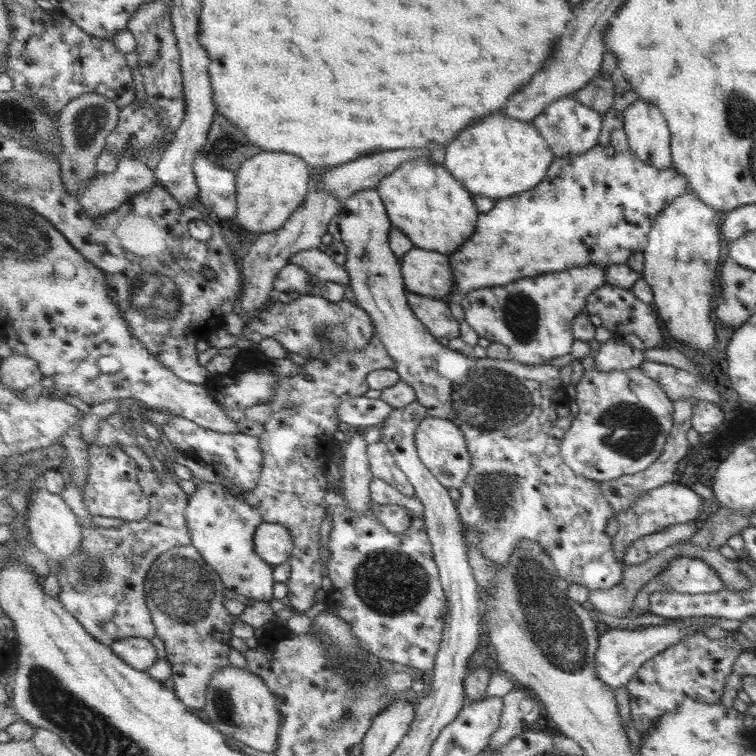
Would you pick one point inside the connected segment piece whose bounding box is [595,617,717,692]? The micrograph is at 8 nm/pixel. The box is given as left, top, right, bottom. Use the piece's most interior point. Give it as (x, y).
(622, 652)

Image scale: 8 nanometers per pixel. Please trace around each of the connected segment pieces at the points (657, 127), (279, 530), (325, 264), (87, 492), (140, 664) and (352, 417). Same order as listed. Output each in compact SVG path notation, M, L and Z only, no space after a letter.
M640 99L625 109L623 118L631 151L642 162L659 170L676 170L670 124L661 107Z
M263 522L254 535L254 548L273 567L288 562L294 553L294 540L283 525Z
M317 248L303 250L294 254L290 262L302 266L303 269L311 273L311 275L319 277L323 282L329 280L342 286L351 287L351 277L347 267L335 262L335 259L329 256L326 251Z
M93 444L89 447L91 468L84 490L84 502L92 516L123 519L125 522L143 521L149 517L152 508L150 498L139 485L142 467L122 446L103 447Z
M122 638L116 641L111 648L122 660L140 671L150 669L158 661L153 644L145 638Z
M367 395L351 398L339 406L338 412L345 426L380 426L396 408L378 398L367 398Z

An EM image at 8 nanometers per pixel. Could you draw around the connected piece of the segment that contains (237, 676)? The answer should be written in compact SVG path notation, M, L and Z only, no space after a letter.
M227 665L217 669L215 676L211 677L206 704L202 710L207 714L208 722L217 730L247 743L247 746L255 750L275 754L275 749L279 748L282 715L278 708L278 698L264 679L247 667L243 669Z

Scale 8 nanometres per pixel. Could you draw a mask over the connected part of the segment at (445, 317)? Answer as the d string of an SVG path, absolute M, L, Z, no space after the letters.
M407 290L407 304L437 338L444 336L451 339L460 336L460 322L451 314L448 303L441 298L431 298Z

